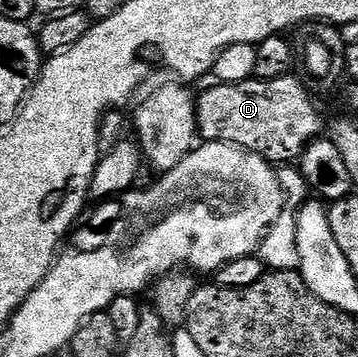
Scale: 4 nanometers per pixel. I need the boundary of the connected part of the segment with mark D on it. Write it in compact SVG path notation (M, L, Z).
M290 74L283 78L275 78L274 80L258 80L250 78L239 82L238 84L214 83L214 88L209 88L205 93L196 97L197 102L197 130L200 139L205 142L223 142L224 144L234 144L240 148L245 148L248 152L259 154L264 160L269 161L274 166L289 166L294 162L300 161L301 155L305 153L305 148L310 142L318 139L322 135L321 132L321 112L317 109L317 104L313 101L313 96L296 80L296 75Z

